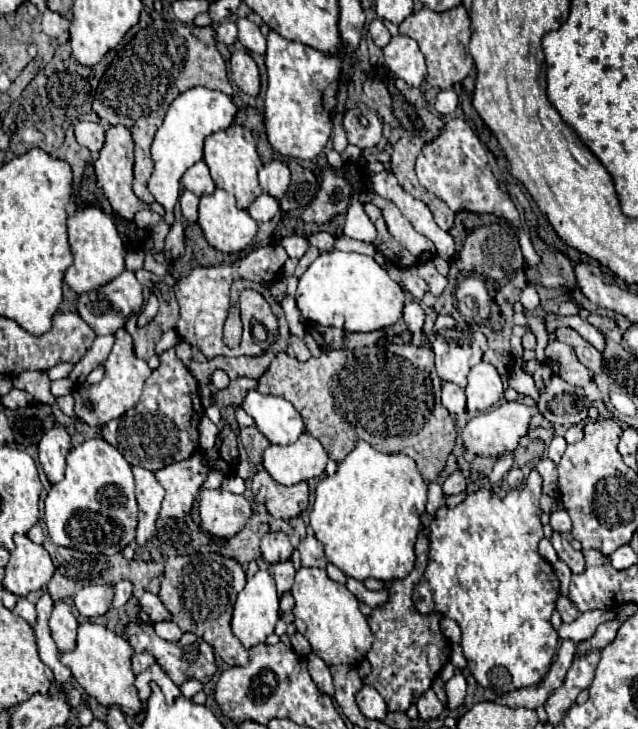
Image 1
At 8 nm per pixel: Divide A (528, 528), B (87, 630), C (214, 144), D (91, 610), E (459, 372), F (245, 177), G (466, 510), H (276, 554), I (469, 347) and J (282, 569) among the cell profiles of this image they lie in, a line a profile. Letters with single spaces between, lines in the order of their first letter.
A G
B
C F
D
E I
H
J

